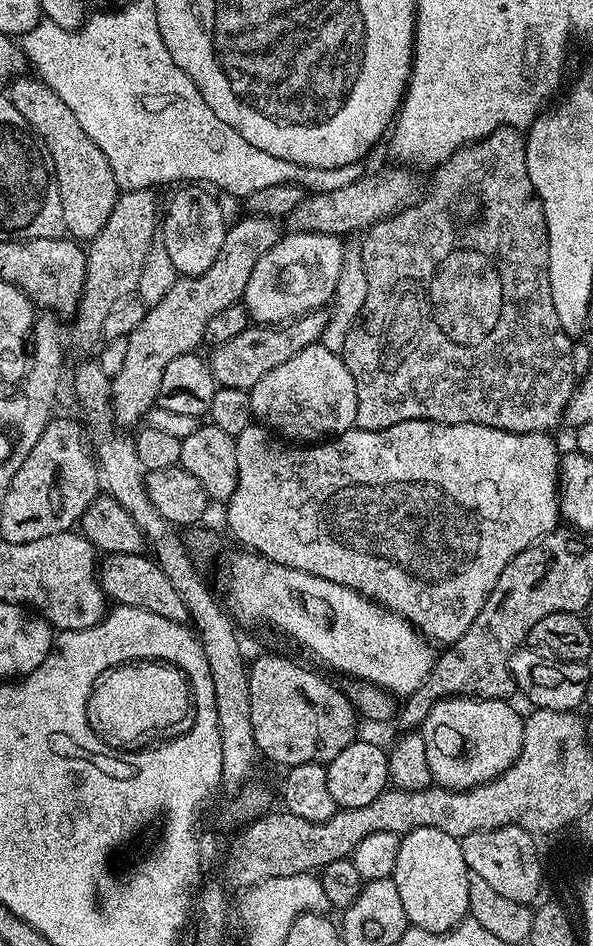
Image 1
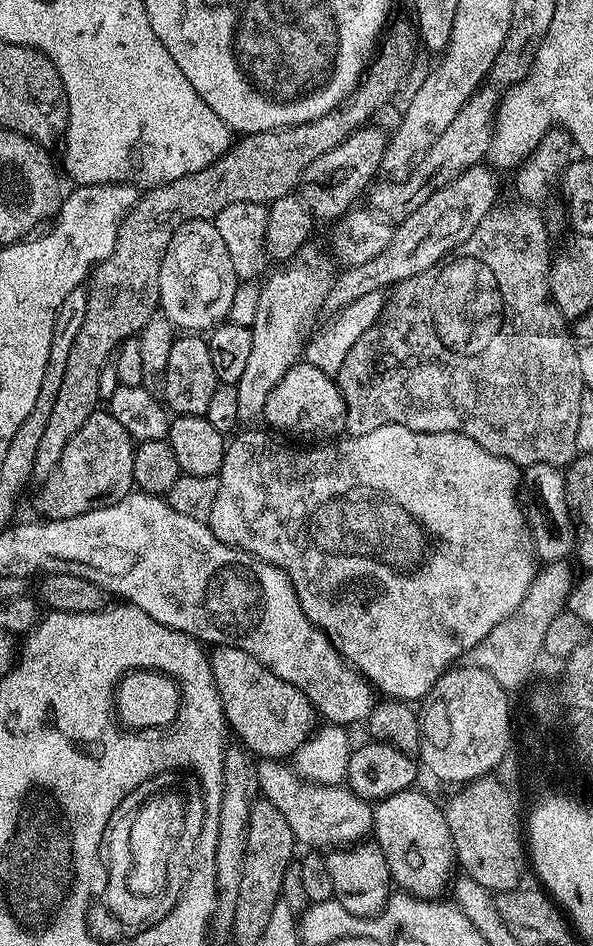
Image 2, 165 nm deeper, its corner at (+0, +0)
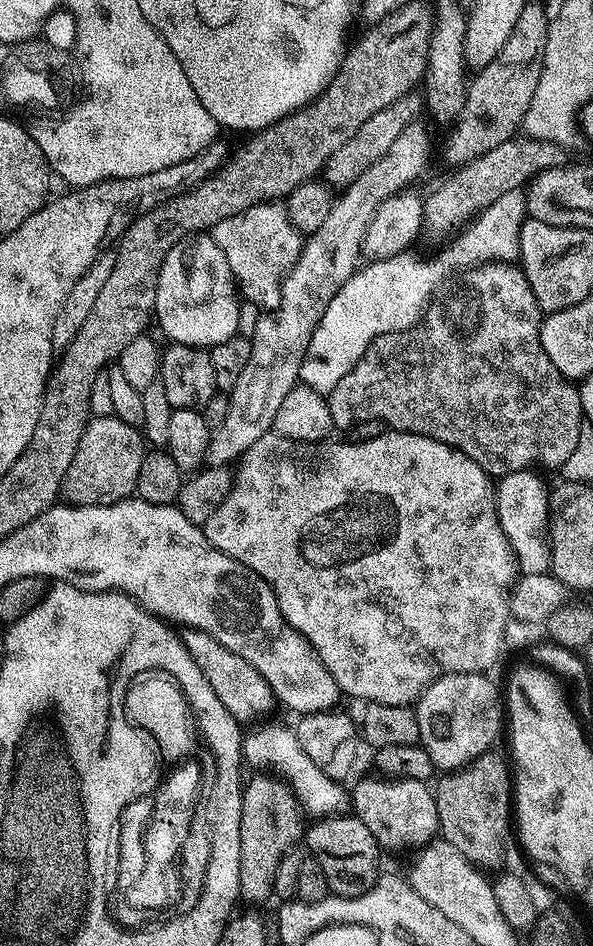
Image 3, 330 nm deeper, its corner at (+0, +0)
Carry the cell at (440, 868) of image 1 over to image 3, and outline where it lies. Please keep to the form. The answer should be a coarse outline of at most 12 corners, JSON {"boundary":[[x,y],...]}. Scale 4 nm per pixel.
{"boundary":[[364,776],[351,811],[381,849],[422,846],[440,831],[422,780]]}

